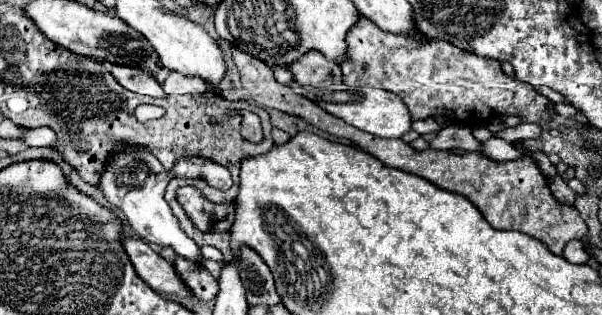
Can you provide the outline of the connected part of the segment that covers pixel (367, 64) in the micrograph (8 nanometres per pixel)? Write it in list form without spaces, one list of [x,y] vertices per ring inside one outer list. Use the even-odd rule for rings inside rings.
[[[360,17],[348,31],[346,45],[346,59],[340,61],[344,83],[354,87],[378,87],[400,95],[414,119],[438,117],[450,111],[456,123],[476,127],[504,115],[518,115],[522,123],[540,125],[550,123],[554,117],[550,101],[536,93],[532,85],[506,77],[498,61],[478,57],[448,41],[424,35],[394,35],[380,29],[374,21]]]

